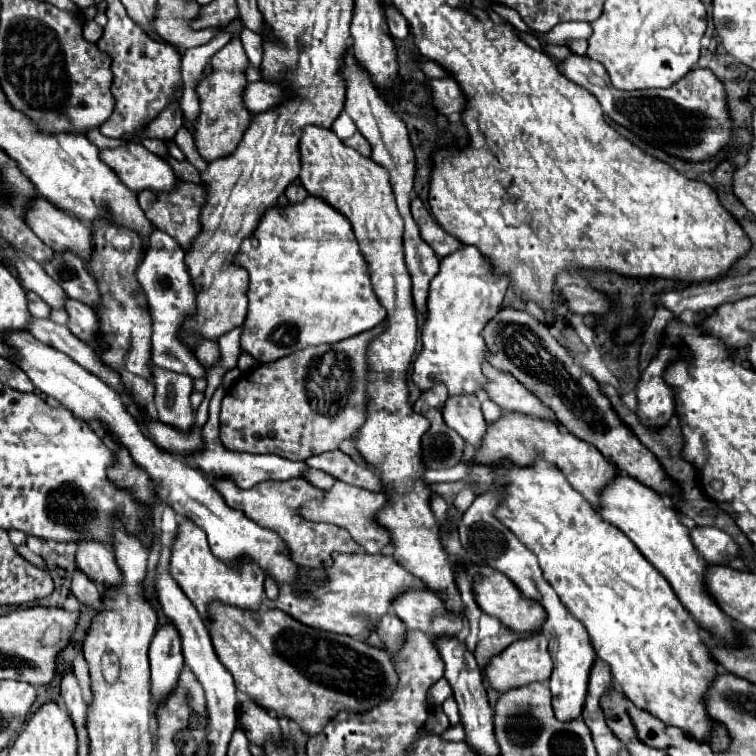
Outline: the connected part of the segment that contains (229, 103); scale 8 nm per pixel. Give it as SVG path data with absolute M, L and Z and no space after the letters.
M232 38L222 50L218 50L212 56L212 72L198 84L198 96L200 96L200 118L196 122L196 146L200 156L206 162L230 156L236 146L240 144L244 132L248 130L252 116L250 110L244 106L244 90L246 90L246 68L248 60L242 48L242 42L238 38Z

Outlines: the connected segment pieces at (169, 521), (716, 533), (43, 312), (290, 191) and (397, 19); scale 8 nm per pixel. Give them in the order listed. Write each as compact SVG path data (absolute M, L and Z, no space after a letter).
M164 510L162 520L160 520L160 530L168 532L168 534L172 534L176 538L176 534L178 534L178 518L176 518L176 514L172 510Z
M694 528L690 536L708 564L728 564L740 552L740 546L732 540L732 536L718 528Z
M28 292L28 310L34 318L50 318L52 312L52 308L40 296L34 296L34 292Z
M290 184L290 186L286 188L286 198L288 198L290 202L300 202L300 200L308 198L308 192L306 192L306 188L302 188L300 184Z
M386 6L386 18L388 18L388 26L390 26L390 34L398 40L406 40L410 36L410 28L406 18L392 6Z

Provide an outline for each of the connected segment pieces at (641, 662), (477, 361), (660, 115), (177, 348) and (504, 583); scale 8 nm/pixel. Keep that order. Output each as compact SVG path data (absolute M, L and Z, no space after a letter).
M536 460L528 466L514 464L506 474L506 486L506 498L496 512L498 520L536 554L544 578L552 584L570 614L584 624L596 654L610 666L616 690L636 708L650 712L668 726L682 728L692 740L712 744L710 748L716 754L726 752L730 748L730 734L724 724L708 716L704 702L710 682L720 674L720 666L714 662L714 656L710 656L700 626L676 598L666 578L648 564L622 530L602 520L584 496L570 488L570 482L554 464L546 460Z
M414 196L412 200L412 216L420 228L422 238L432 246L438 256L442 256L440 270L430 282L426 304L428 312L422 328L422 350L414 360L412 380L420 388L420 392L428 392L434 384L444 384L450 396L482 394L486 386L482 364L490 358L490 350L482 340L482 330L502 308L502 300L508 290L508 280L504 276L504 288L494 280L490 268L486 266L488 262L478 252L478 248L462 246L458 250L460 240L446 234L434 222L420 196Z
M574 54L566 58L560 66L560 72L578 86L590 90L610 120L628 128L632 134L640 136L650 146L660 148L668 156L686 162L704 162L716 156L730 142L730 136L734 132L724 84L708 68L696 68L688 72L678 84L674 84L674 88L634 92L614 88L610 84L610 76L606 76L606 68L586 56Z
M154 230L148 248L144 254L144 260L138 266L136 278L146 294L150 316L152 316L152 364L162 366L173 372L186 374L196 378L205 378L206 369L196 360L194 354L176 337L176 330L184 324L184 320L190 320L194 316L194 304L196 304L196 290L190 280L190 272L186 268L184 256L186 250L166 232Z
M500 572L476 576L474 592L476 592L476 602L482 608L482 612L498 618L506 628L510 628L514 632L536 632L542 626L542 620L546 620L546 610L538 602L524 598L522 592L514 586L514 582Z

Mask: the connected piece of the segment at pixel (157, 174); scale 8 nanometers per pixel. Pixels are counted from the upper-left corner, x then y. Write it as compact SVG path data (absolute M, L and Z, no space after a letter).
M122 142L118 148L106 148L100 150L100 158L118 174L118 178L130 188L130 190L156 190L166 192L178 184L176 172L172 166L146 150L142 144Z

